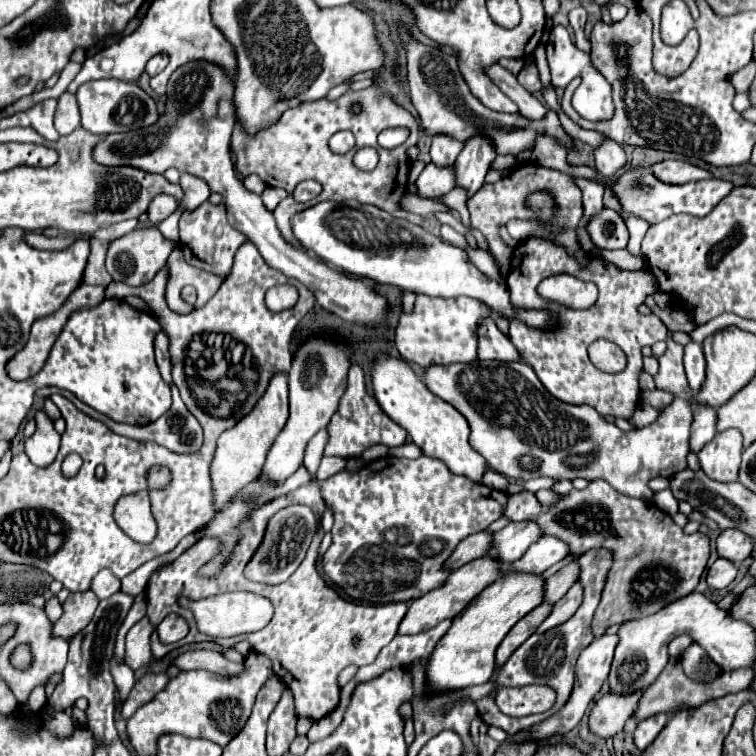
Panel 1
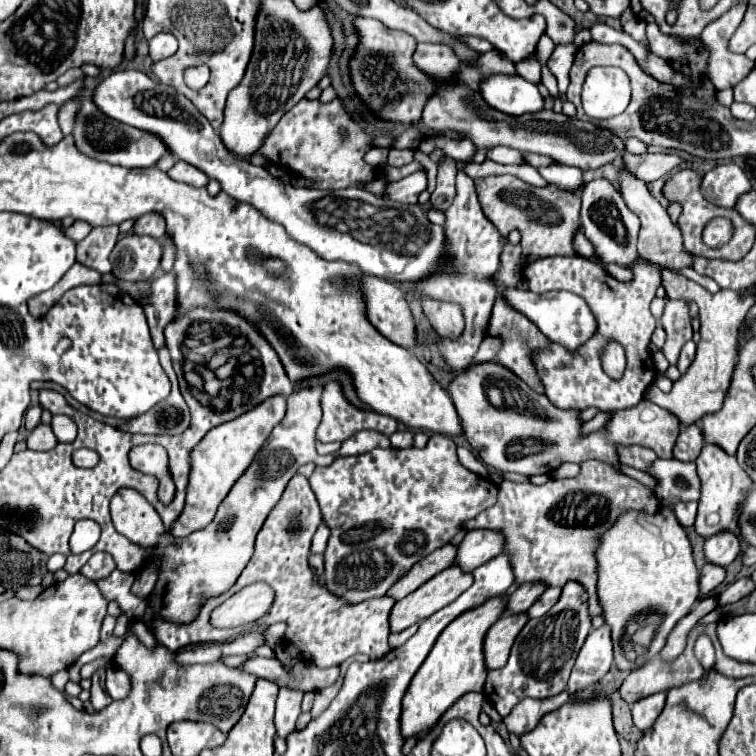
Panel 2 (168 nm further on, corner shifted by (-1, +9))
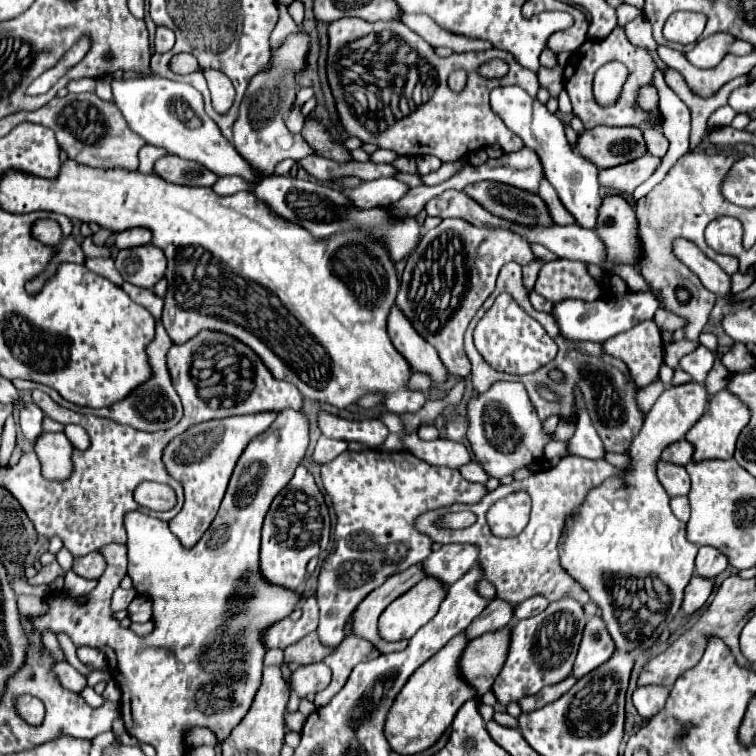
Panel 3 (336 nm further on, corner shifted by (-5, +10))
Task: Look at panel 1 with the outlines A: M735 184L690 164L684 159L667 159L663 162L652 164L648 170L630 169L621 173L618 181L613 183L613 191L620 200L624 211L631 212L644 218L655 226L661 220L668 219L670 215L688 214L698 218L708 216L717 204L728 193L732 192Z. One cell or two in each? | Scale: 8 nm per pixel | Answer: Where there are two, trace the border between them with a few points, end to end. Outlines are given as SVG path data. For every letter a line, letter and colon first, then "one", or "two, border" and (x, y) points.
A: two, border (646, 170), (661, 181), (672, 184), (712, 177)

